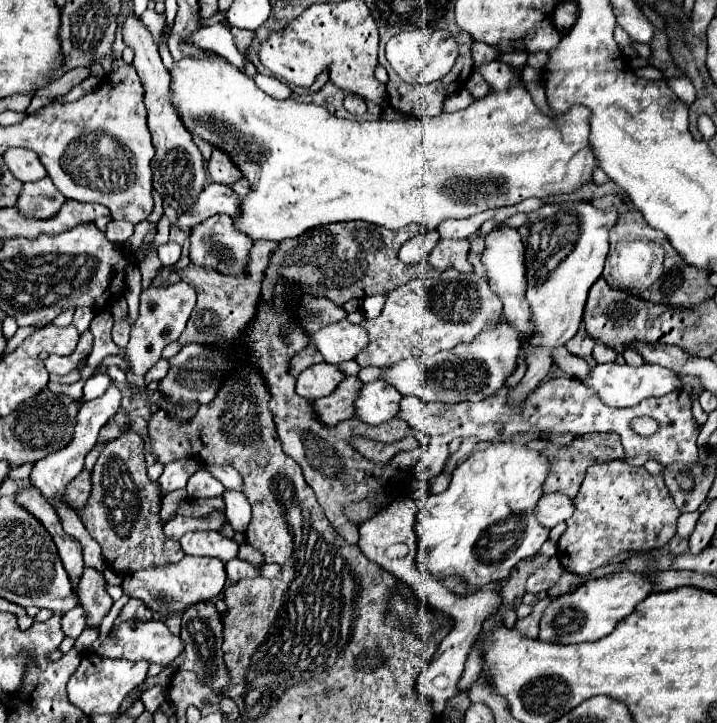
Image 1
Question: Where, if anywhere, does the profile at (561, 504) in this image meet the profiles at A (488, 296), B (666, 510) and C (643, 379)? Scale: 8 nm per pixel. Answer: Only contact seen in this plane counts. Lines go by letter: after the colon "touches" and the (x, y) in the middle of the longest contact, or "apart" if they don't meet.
A: apart
B: touches (574, 509)
C: apart

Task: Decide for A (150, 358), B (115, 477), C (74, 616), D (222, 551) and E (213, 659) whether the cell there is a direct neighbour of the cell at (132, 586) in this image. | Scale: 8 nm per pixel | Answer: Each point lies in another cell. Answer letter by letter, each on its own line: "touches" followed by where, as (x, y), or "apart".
A: apart
B: touches (154, 565)
C: apart
D: touches (206, 556)
E: touches (199, 602)

